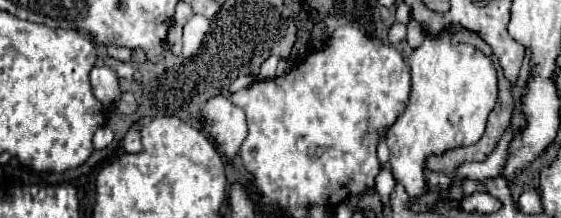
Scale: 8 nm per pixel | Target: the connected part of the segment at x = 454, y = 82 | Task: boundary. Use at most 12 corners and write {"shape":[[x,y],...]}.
{"shape":[[449,30],[411,52],[389,128],[393,176],[425,192],[425,156],[475,144],[497,104],[491,58]]}

